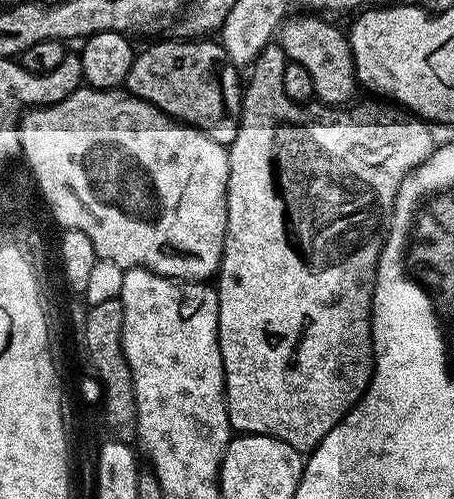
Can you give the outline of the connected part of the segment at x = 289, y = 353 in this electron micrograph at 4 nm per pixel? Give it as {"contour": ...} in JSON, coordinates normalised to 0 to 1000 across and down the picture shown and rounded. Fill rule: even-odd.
{"contour":[[[599,84],[575,100],[575,108],[562,120],[562,126],[551,130],[548,144],[553,144],[553,154],[546,160],[542,154],[540,160],[522,277],[513,277],[513,285],[500,297],[500,315],[504,317],[500,443],[496,445],[491,507],[487,509],[487,525],[482,527],[482,543],[478,547],[478,563],[482,561],[482,569],[478,567],[482,589],[482,699],[487,701],[487,725],[491,727],[491,780],[496,782],[500,828],[504,830],[504,846],[509,848],[511,860],[520,868],[548,874],[599,874],[619,886],[637,886],[637,894],[645,894],[656,906],[681,910],[707,886],[707,878],[716,878],[716,870],[725,870],[725,862],[733,862],[733,854],[742,854],[742,846],[751,846],[764,836],[767,826],[791,808],[800,788],[817,772],[817,749],[826,743],[826,695],[817,683],[817,607],[822,605],[822,589],[826,587],[830,525],[835,523],[835,511],[852,477],[852,459],[861,447],[861,431],[870,423],[874,381],[883,373],[883,365],[907,341],[919,333],[927,333],[949,315],[952,305],[963,295],[963,279],[958,281],[956,269],[949,267],[952,251],[943,242],[907,228],[903,222],[890,220],[885,214],[863,212],[852,204],[835,204],[844,208],[775,206],[771,212],[731,212],[709,204],[659,208],[645,196],[637,196],[637,188],[628,188],[628,132],[634,124],[634,116],[626,108],[623,98],[615,94],[612,86]]]}

